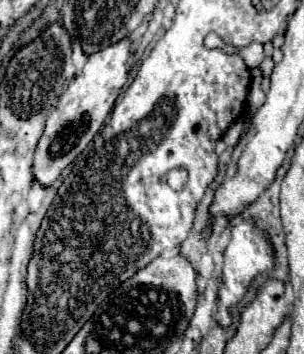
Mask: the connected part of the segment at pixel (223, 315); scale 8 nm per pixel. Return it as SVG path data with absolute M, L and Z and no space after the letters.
M252 223L234 225L234 229L232 229L232 241L226 247L226 253L224 253L224 285L218 291L220 303L218 303L218 311L216 311L214 319L220 325L228 327L230 325L228 307L232 307L232 303L236 303L236 301L240 301L244 297L250 281L258 273L268 273L272 267L274 267L274 251L272 251L268 239L264 237L264 233L258 231Z

